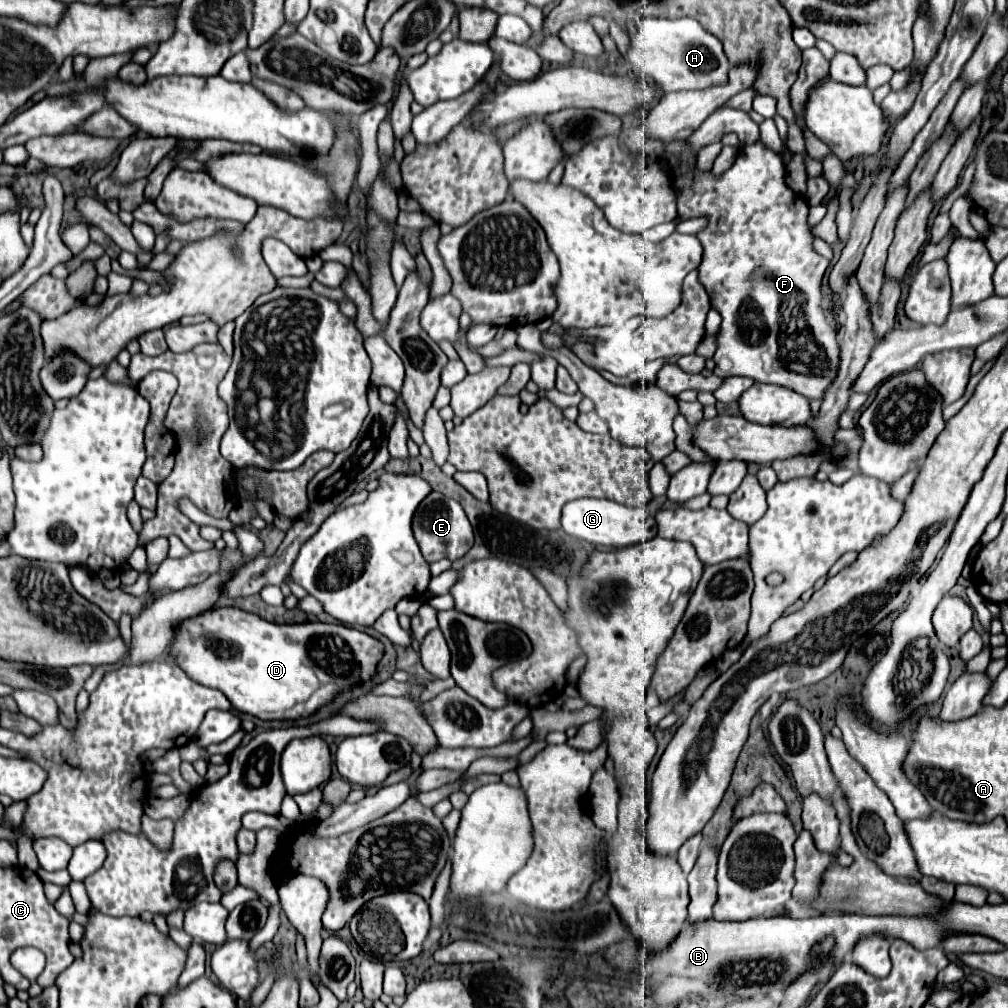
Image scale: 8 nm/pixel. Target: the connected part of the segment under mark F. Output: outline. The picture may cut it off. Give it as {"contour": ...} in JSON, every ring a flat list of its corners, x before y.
{"contour":[[754,143,754,147,742,149,740,155,736,157,736,163,722,175,714,175,712,171,692,171,688,175,678,175,674,179,674,191,676,191,676,205,678,205,678,217,676,221,688,221,688,219,696,219,696,217,704,217,708,223,702,231,696,233,696,239,700,239,702,247,704,247,704,255,702,255,702,263,698,267,698,279,704,285,704,289,710,295,712,301,712,309,716,309,722,315,722,325,716,333,716,367,714,367,714,375,742,375,742,377,750,377,754,381,760,383,774,383,774,385,782,385,788,387,808,399,822,399,824,391,828,389,828,385,832,383,832,379,836,377,838,371,838,341,836,341,836,331,834,327,828,323,824,309,822,309,822,293,820,293,820,285,824,279,824,273,830,265,830,261,826,261,824,257,820,257,814,247,812,241,814,237,810,235,810,227,808,227,808,203,800,197,800,203,796,203,796,193,784,183,784,161,778,153,766,149,762,143]]}

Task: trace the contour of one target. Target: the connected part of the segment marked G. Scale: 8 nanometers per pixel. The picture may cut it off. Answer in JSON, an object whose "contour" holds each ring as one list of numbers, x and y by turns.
{"contour":[[576,499,562,509,562,529,566,535,604,547,628,547,656,537,656,521,642,507,626,507,610,499]]}

